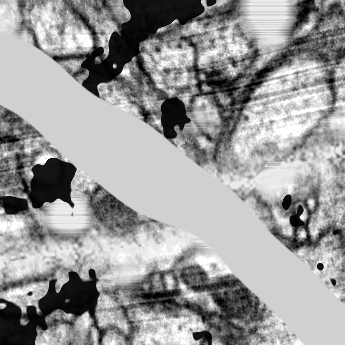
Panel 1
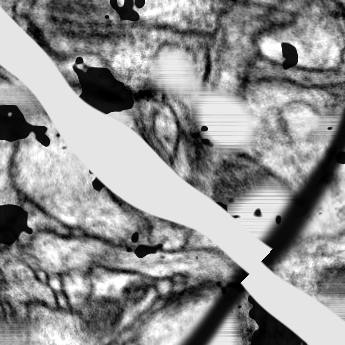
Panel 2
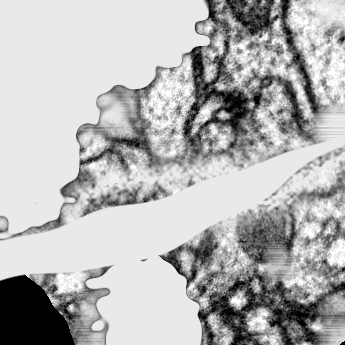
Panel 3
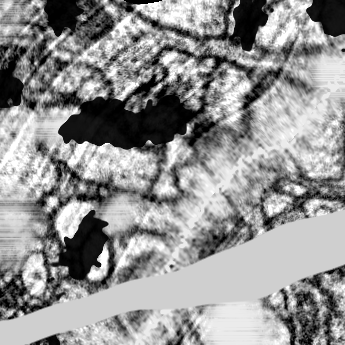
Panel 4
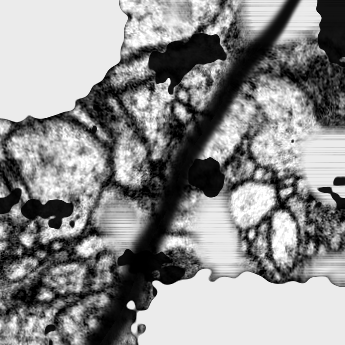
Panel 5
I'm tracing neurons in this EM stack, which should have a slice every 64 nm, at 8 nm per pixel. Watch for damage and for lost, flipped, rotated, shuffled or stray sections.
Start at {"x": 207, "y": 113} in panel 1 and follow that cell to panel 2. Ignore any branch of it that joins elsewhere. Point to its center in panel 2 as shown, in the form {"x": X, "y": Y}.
{"x": 165, "y": 129}

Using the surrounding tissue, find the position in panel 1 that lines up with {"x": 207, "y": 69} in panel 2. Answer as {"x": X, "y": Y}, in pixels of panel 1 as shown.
{"x": 141, "y": 67}

